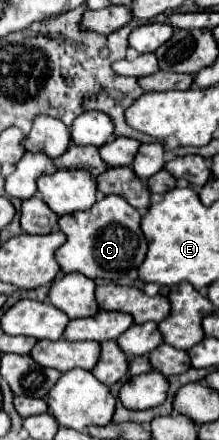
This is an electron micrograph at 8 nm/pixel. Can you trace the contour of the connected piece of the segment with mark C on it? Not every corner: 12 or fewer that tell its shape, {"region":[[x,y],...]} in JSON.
{"region":[[106,195],[60,217],[64,273],[116,281],[142,265],[140,213]]}

